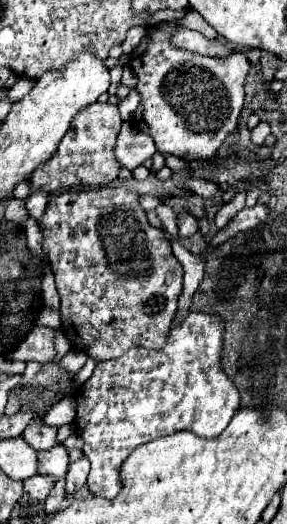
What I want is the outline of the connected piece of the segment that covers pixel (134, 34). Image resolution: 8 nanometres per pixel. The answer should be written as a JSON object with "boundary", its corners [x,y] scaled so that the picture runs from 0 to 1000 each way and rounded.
{"boundary":[[[467,50],[443,61],[443,71],[425,82],[422,90],[429,101],[456,103],[470,95],[474,88],[488,82],[491,74],[509,65],[509,53],[491,50]]]}

